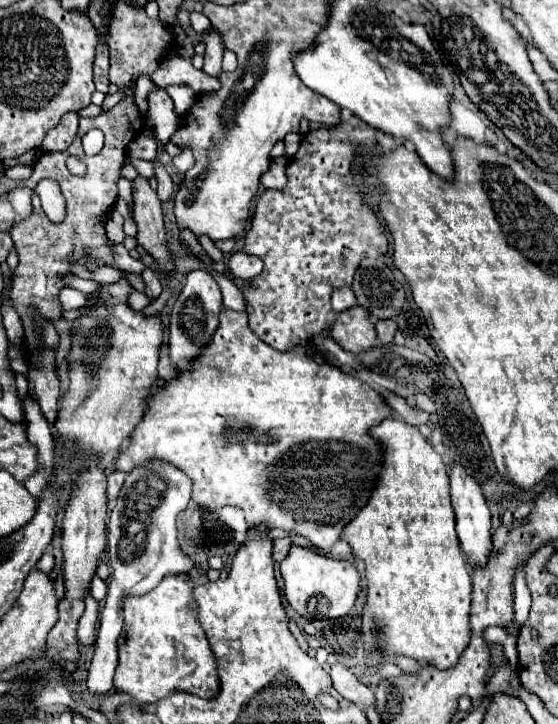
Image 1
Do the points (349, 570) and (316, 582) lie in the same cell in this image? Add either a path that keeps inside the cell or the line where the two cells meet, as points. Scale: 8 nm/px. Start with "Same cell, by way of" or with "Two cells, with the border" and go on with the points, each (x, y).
Same cell, by way of (349, 572)

